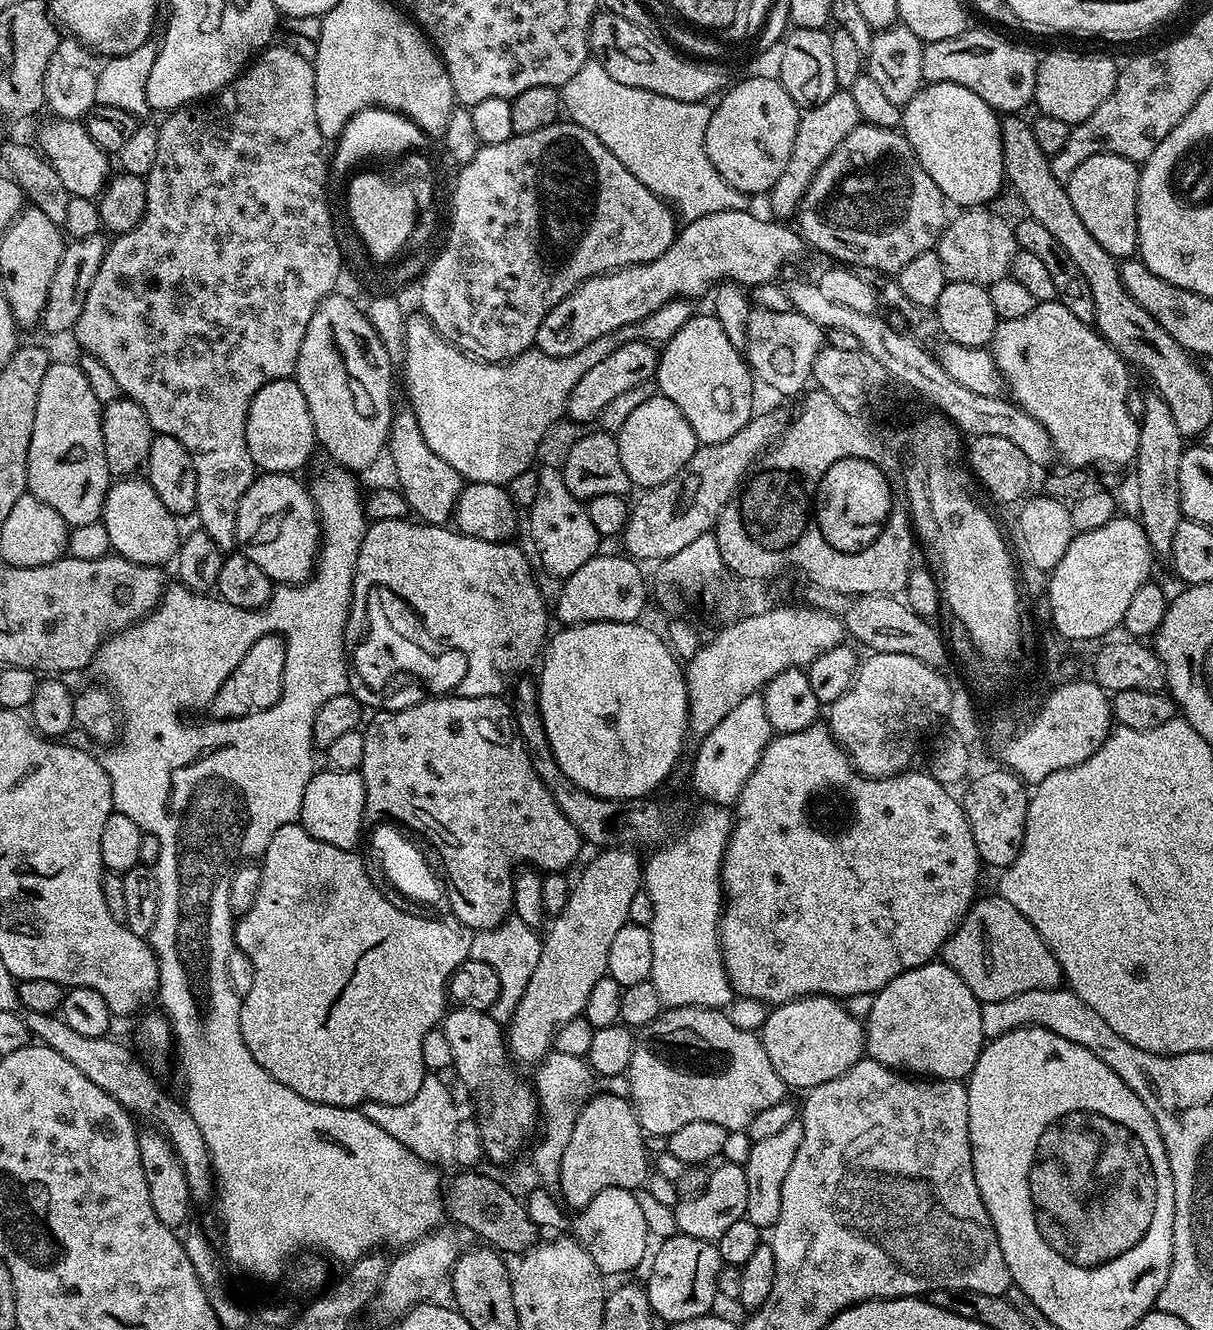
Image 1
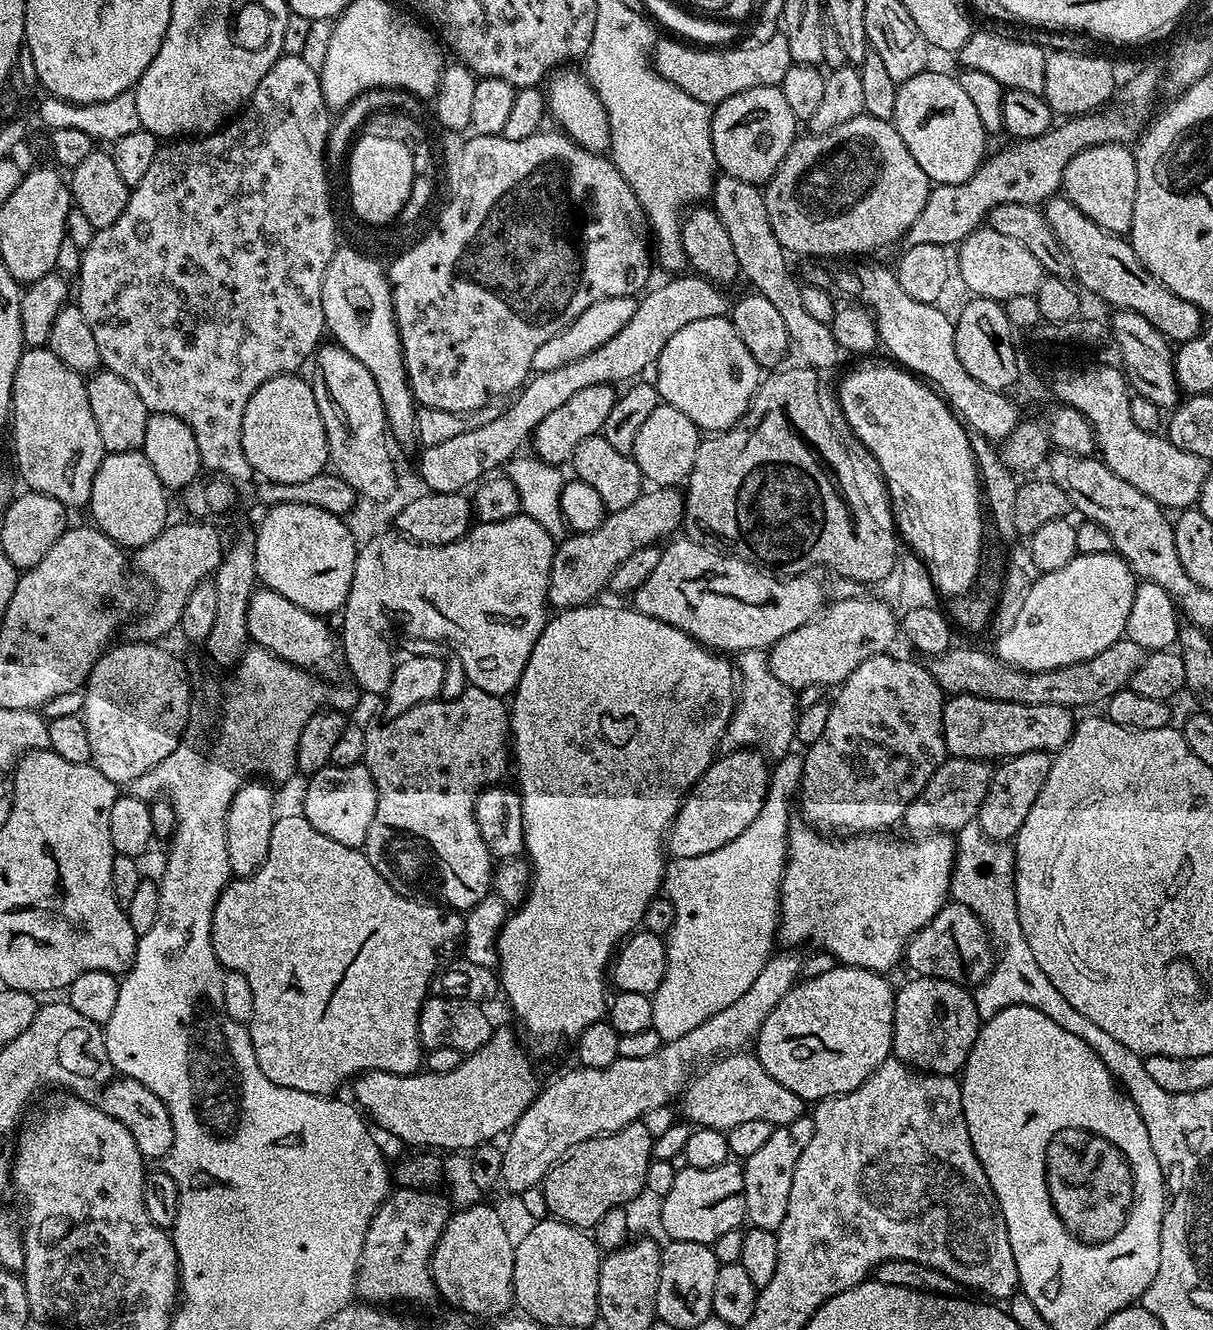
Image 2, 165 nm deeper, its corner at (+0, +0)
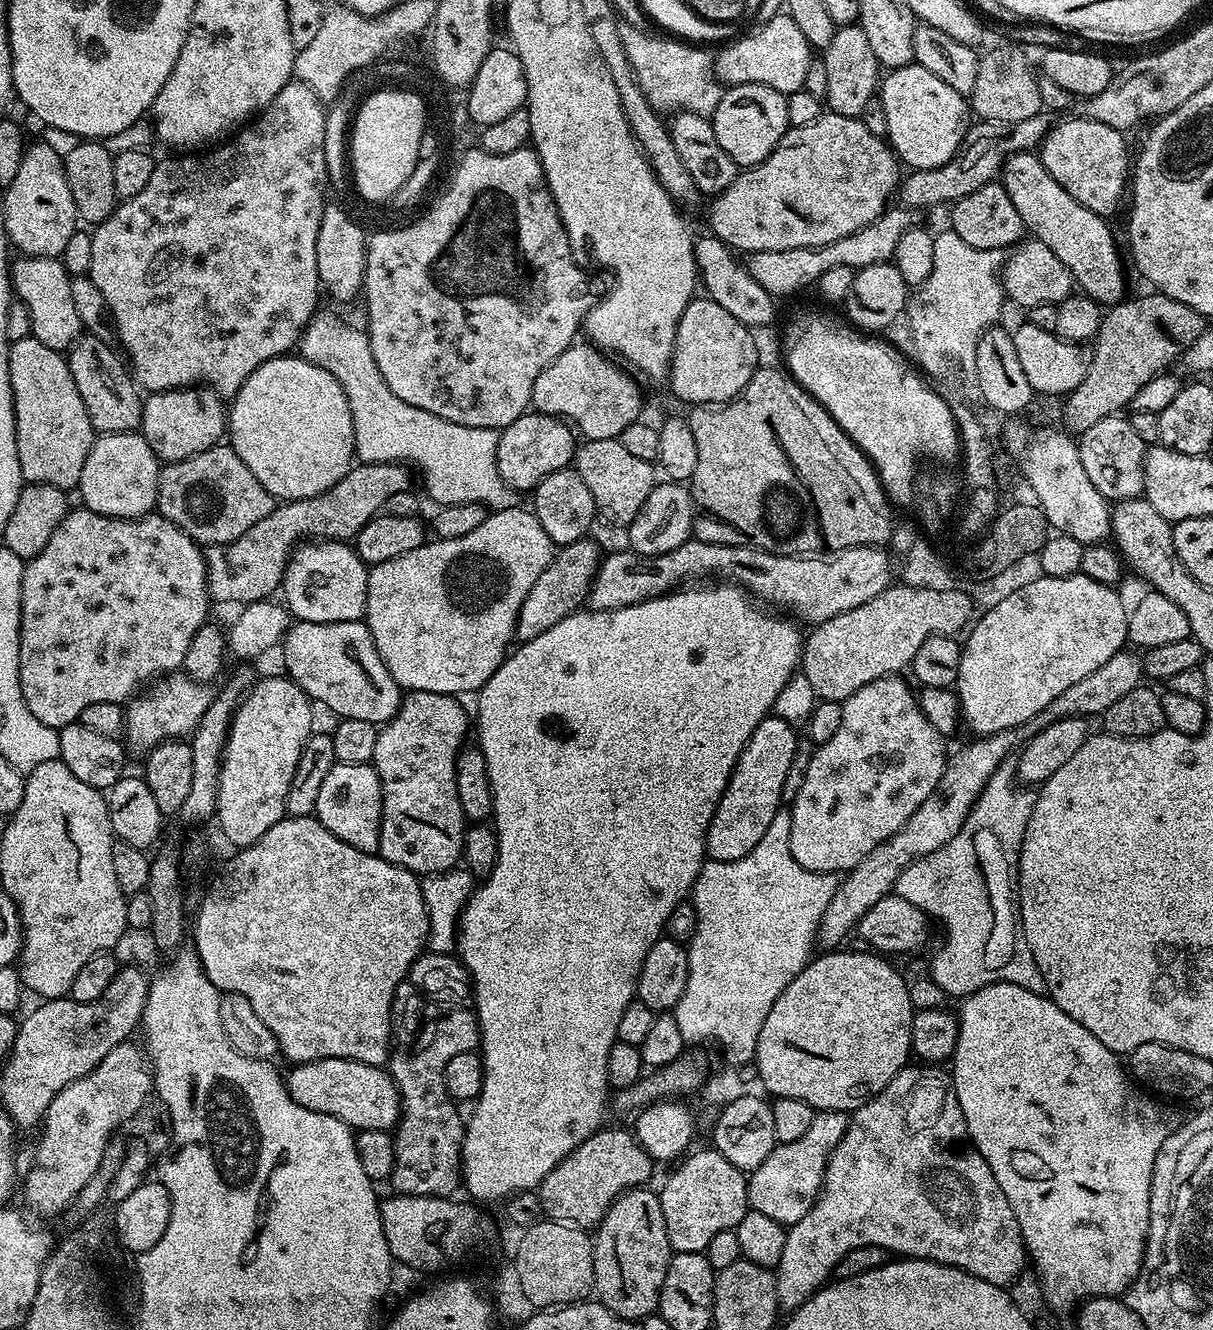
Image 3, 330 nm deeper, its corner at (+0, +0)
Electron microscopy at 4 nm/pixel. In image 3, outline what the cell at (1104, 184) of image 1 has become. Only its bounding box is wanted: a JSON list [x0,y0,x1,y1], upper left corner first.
[1038,119,1130,218]

